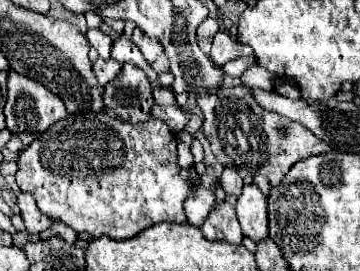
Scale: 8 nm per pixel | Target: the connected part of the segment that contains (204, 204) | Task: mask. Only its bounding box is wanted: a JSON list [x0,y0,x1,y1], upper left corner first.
[184,167,216,227]

